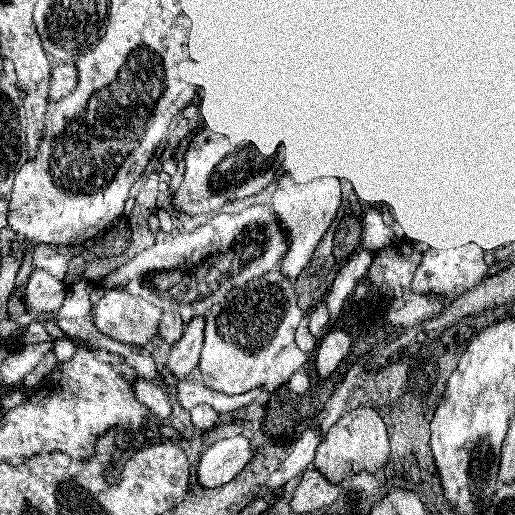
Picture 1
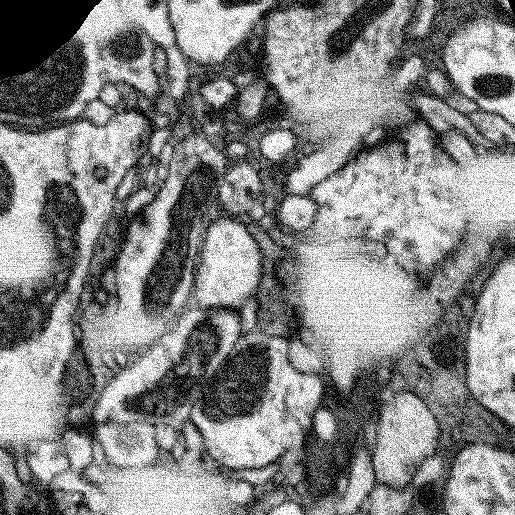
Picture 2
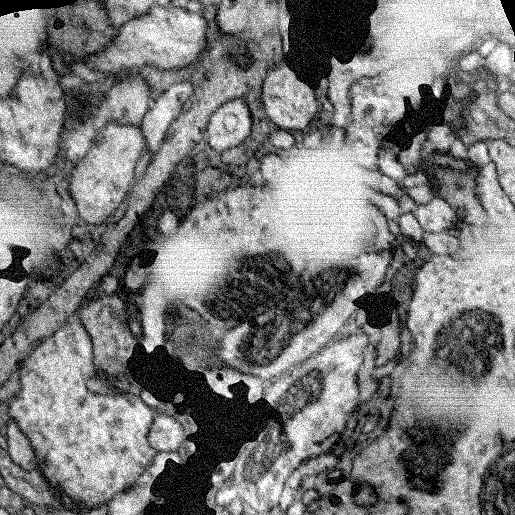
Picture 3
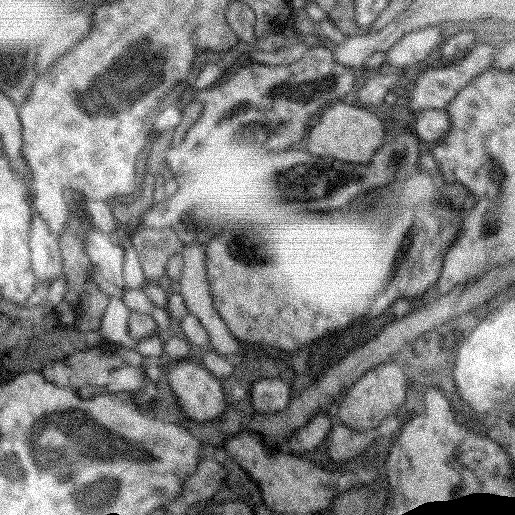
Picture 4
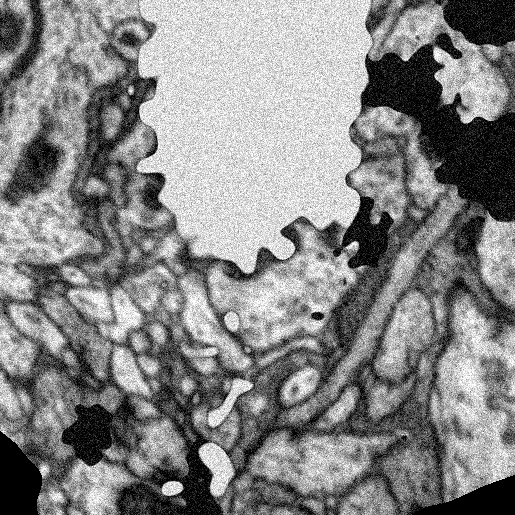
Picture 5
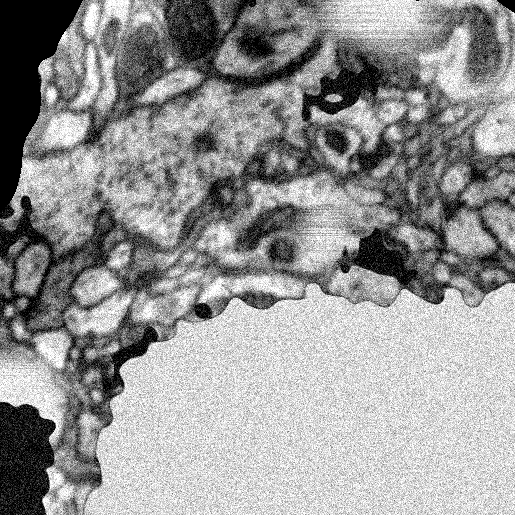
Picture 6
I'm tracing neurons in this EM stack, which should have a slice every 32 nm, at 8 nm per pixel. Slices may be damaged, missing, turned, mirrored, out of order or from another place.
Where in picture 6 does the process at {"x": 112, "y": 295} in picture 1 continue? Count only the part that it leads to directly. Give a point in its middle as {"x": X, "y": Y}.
{"x": 168, "y": 308}

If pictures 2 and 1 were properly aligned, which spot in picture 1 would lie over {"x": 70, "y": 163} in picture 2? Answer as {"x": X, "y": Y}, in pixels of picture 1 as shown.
{"x": 170, "y": 37}

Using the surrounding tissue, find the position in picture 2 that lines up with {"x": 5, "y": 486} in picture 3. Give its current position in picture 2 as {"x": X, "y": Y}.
{"x": 467, "y": 113}

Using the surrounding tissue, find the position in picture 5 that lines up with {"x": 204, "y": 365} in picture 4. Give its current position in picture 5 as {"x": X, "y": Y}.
{"x": 220, "y": 393}

